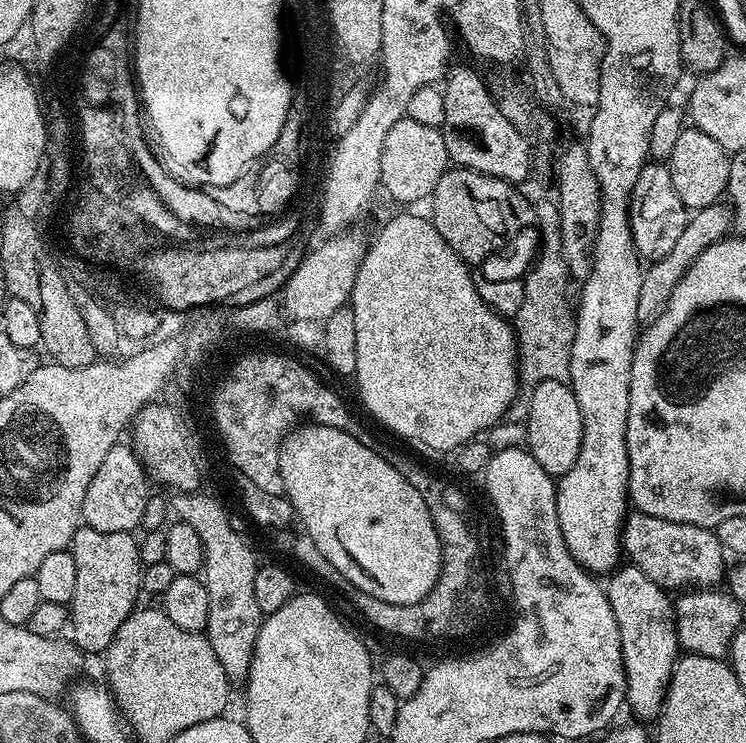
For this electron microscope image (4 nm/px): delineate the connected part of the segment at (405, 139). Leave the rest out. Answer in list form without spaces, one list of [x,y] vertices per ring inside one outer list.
[[[402,119],[390,126],[390,134],[386,134],[386,142],[382,146],[381,174],[387,199],[400,204],[416,204],[419,200],[427,201],[432,195],[434,186],[438,186],[438,178],[448,171],[450,161],[444,133],[440,128],[422,126],[422,122]]]

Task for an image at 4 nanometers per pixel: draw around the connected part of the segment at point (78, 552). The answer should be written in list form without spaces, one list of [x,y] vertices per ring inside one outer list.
[[[87,526],[76,529],[70,545],[74,558],[74,598],[70,605],[70,640],[84,654],[107,653],[114,634],[126,622],[126,618],[137,607],[136,599],[142,596],[142,565],[138,540],[132,532],[103,532]]]

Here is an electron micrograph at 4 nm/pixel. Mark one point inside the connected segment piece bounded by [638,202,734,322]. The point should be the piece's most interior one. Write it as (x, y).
(705, 226)

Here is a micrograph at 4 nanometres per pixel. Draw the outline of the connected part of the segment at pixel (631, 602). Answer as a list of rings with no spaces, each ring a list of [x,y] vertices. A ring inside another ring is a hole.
[[[630,562],[621,563],[607,580],[608,601],[614,610],[622,642],[622,662],[626,674],[626,708],[636,715],[633,717],[637,721],[652,722],[657,719],[663,708],[672,668],[678,659],[674,600],[665,589],[659,588],[653,580],[646,578],[646,574],[642,574],[642,570],[638,570],[638,566]]]

